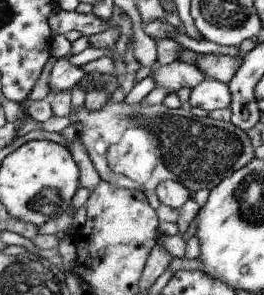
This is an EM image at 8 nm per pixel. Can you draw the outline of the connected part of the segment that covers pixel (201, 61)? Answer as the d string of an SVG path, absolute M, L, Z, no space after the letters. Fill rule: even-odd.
M239 52L238 56L228 56L224 54L198 54L193 66L200 68L207 78L214 78L219 82L228 82L234 78L238 68L244 62L244 54Z

